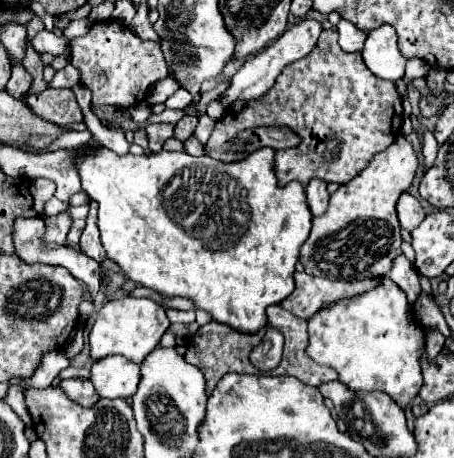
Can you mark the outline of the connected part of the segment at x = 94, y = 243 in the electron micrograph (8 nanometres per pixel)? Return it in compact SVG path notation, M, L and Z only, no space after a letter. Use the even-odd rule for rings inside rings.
M97 202L89 204L89 216L87 216L87 224L85 230L81 234L81 242L79 242L79 250L83 254L87 254L89 258L93 258L95 262L103 262L107 258L101 240L99 240L99 230L97 230Z

